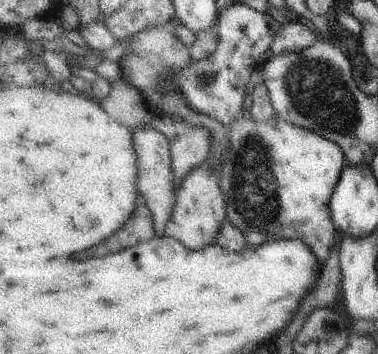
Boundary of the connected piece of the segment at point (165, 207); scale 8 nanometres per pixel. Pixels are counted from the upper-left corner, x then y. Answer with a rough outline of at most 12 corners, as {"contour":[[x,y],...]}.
{"contour":[[134,130],[140,194],[165,236],[178,202],[172,140]]}

